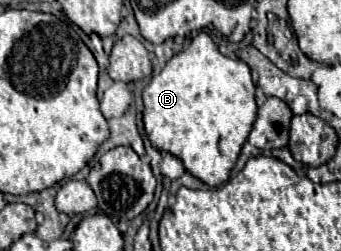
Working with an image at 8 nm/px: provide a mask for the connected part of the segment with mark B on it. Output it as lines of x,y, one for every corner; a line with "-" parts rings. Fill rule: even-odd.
199,32
199,36
195,36
183,52
167,60
165,68
151,78
151,82
143,88
143,104
143,124
151,146
159,152
177,156
189,174
203,180
211,188
221,186
229,178
257,116
255,84
249,66
237,58
233,60
223,56
205,32

